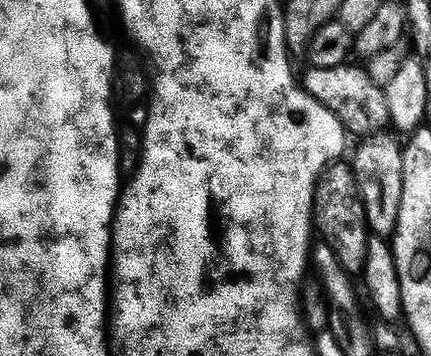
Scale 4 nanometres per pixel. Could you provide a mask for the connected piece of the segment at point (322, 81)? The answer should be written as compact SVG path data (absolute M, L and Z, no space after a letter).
M346 63L335 68L308 68L301 85L305 92L317 100L323 107L330 109L351 133L367 125L373 133L379 133L390 126L390 109L386 90L372 81L362 66L353 67Z

